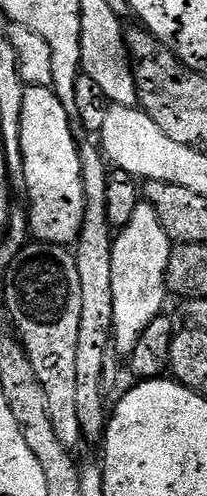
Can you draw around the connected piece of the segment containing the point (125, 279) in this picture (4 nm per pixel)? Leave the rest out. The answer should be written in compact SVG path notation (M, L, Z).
M139 203L132 220L117 230L112 247L113 348L128 355L152 319L163 316L162 304L168 298L166 272L172 242L153 207Z

